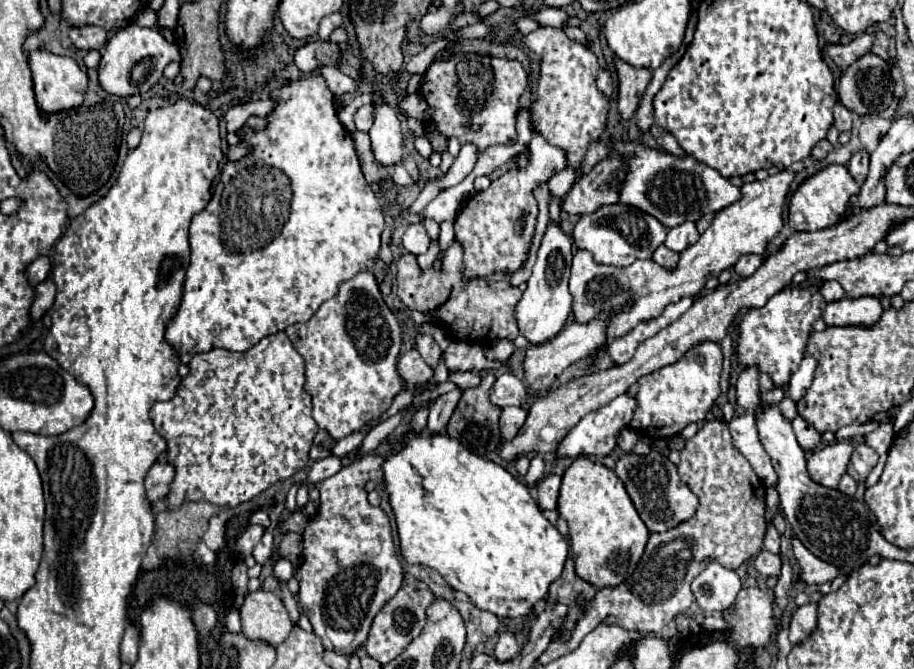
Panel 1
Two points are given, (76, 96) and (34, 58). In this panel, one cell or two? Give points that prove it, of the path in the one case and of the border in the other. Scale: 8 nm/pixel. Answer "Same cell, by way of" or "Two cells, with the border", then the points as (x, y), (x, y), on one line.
Same cell, by way of (75, 96)

